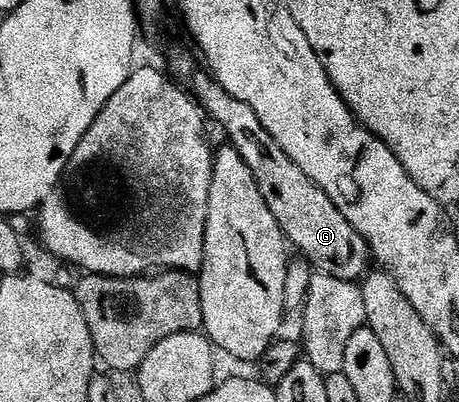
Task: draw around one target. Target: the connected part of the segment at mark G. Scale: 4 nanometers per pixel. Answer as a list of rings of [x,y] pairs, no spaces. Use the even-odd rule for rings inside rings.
[[[174,50],[170,54],[170,66],[182,78],[190,78],[189,89],[193,97],[200,103],[207,115],[211,114],[226,129],[229,145],[248,164],[256,184],[260,188],[260,196],[264,196],[264,204],[268,204],[268,212],[276,216],[276,224],[280,224],[282,236],[291,247],[299,250],[301,257],[309,262],[315,271],[342,278],[346,282],[361,279],[367,273],[366,258],[371,257],[370,247],[340,216],[340,212],[332,200],[288,156],[271,138],[266,137],[264,124],[256,120],[256,112],[248,108],[240,100],[236,100],[205,69],[198,70],[194,58],[186,50]]]

